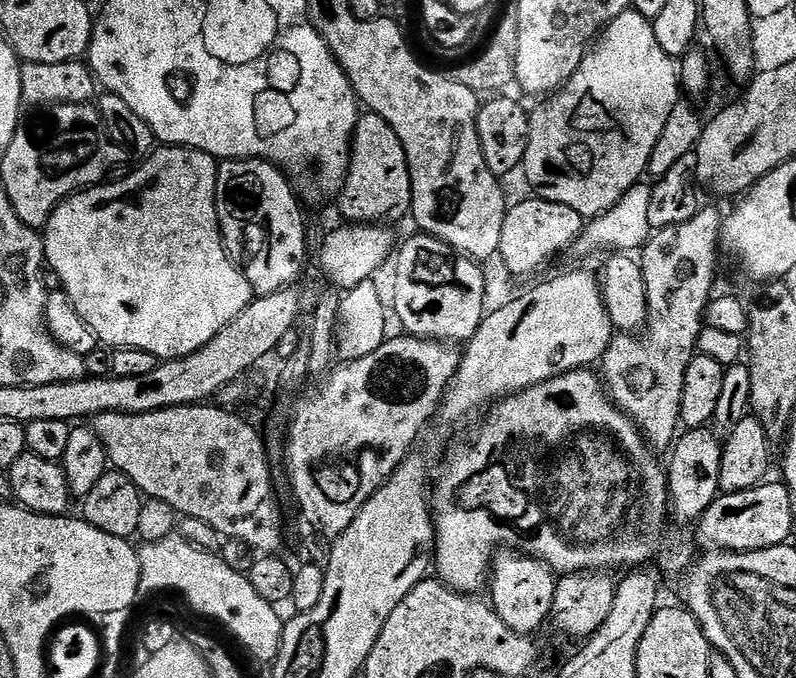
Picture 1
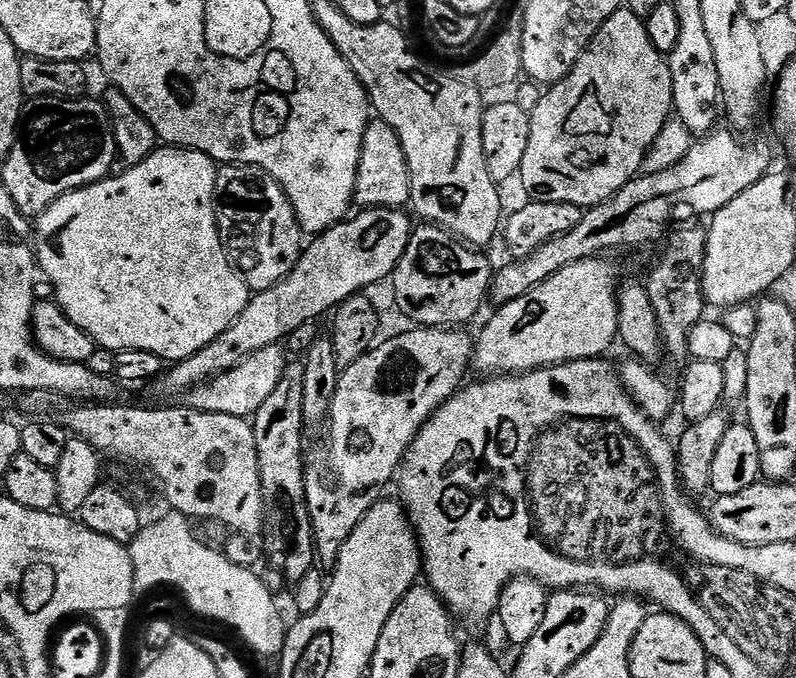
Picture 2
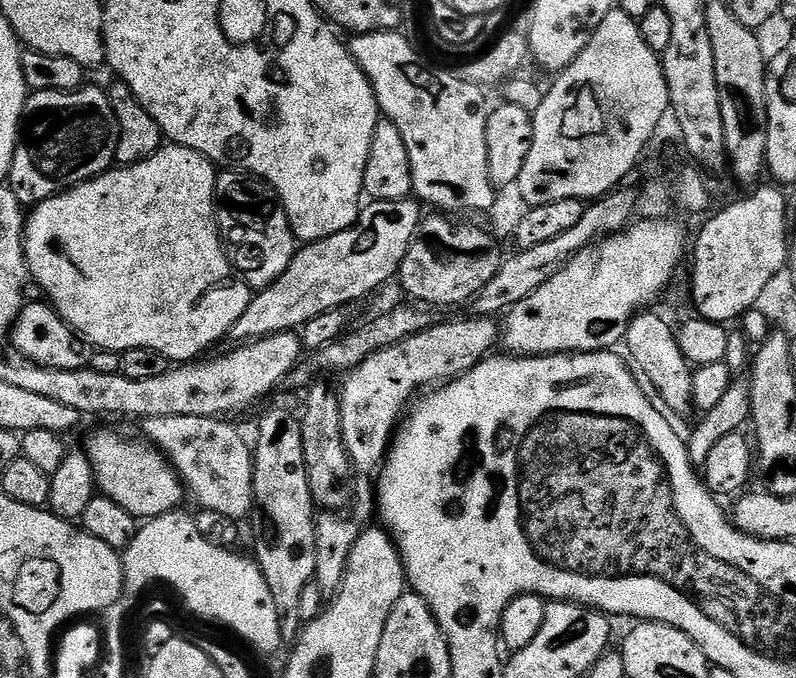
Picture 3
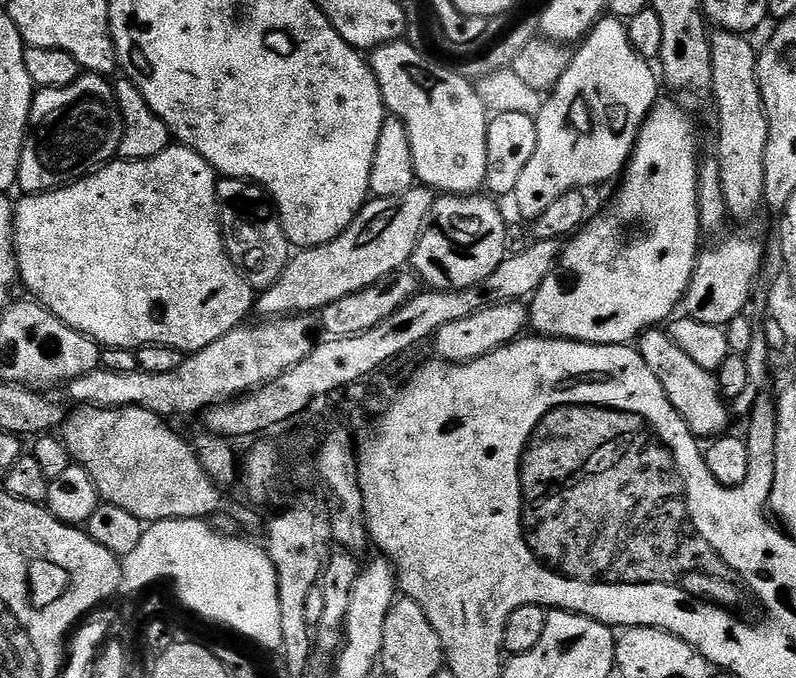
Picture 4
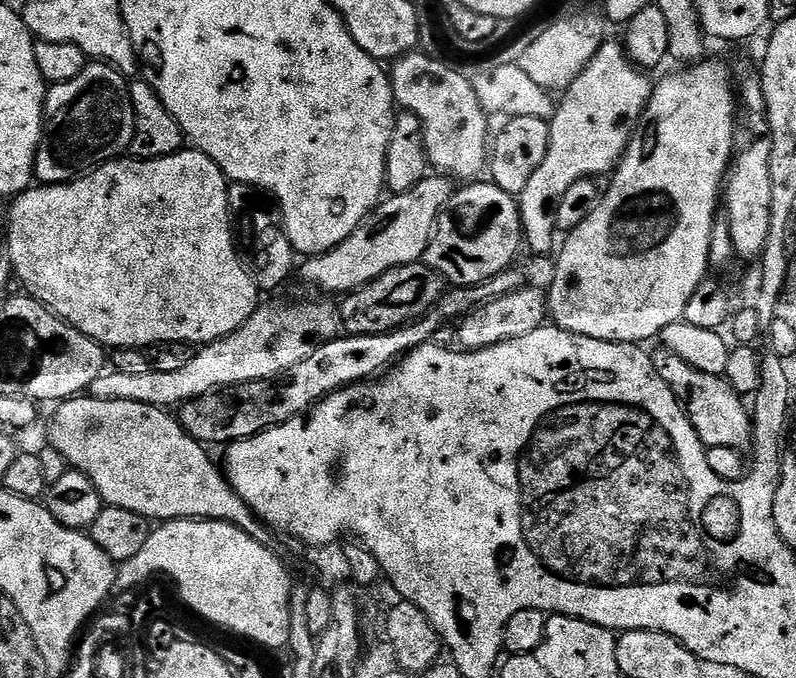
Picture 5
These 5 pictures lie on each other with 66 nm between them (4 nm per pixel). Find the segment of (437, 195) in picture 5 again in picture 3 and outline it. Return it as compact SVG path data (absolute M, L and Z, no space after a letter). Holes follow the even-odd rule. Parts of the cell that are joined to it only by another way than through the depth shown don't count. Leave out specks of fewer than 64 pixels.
M415 199L373 200L365 203L360 209L360 216L353 228L347 228L342 234L334 234L325 240L313 240L305 243L290 262L290 266L268 288L259 289L253 295L252 301L246 306L246 314L234 322L230 336L236 342L251 342L261 340L264 336L273 336L279 332L291 332L303 329L318 314L326 314L335 308L352 306L355 300L371 294L375 288L380 288L388 279L395 277L400 271L400 264L412 245L412 239L422 219L422 208Z

